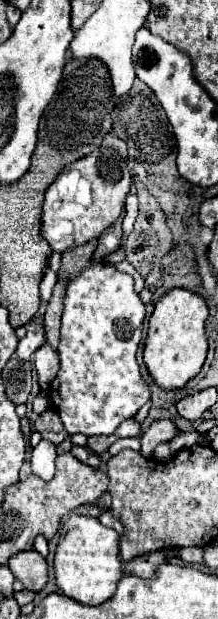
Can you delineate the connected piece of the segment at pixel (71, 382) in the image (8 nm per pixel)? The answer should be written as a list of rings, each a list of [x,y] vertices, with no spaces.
[[[91,263],[85,271],[81,271],[75,279],[69,281],[61,319],[61,341],[57,347],[61,357],[61,369],[59,375],[53,379],[49,391],[51,403],[55,411],[61,415],[61,421],[69,435],[111,435],[119,427],[119,423],[135,417],[135,413],[151,399],[149,383],[141,377],[141,369],[135,359],[143,333],[143,319],[145,305],[133,291],[131,275],[121,273],[111,265]]]

